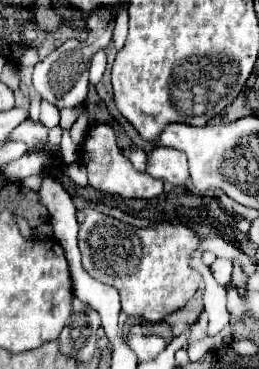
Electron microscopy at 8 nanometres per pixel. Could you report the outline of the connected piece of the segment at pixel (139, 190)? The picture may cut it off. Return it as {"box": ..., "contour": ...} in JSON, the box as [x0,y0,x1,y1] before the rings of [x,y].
{"box":[80,125,162,199],"contour":[[[94,125],[82,147],[80,147],[80,161],[88,169],[88,183],[102,193],[120,195],[120,197],[138,197],[138,199],[152,199],[162,193],[162,181],[150,177],[148,173],[138,173],[130,161],[126,161],[124,153],[116,145],[116,133],[110,125]]]}

